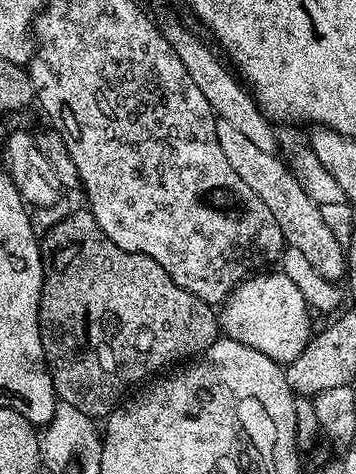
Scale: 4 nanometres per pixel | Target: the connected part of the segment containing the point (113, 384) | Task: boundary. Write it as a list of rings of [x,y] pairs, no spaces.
[[[83,211],[72,212],[65,220],[58,221],[45,236],[43,233],[40,240],[44,267],[40,337],[44,361],[52,373],[57,397],[77,407],[86,416],[104,418],[141,382],[177,362],[199,357],[218,339],[222,329],[213,305],[190,294],[190,290],[182,290],[182,286],[178,286],[178,282],[174,282],[174,278],[154,262],[154,258],[141,252],[127,252],[110,242],[91,211]]]

